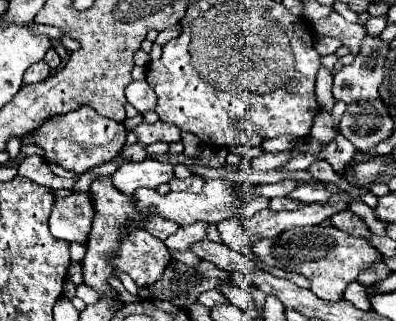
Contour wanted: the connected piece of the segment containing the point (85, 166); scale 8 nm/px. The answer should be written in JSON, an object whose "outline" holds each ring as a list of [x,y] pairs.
{"outline":[[[81,106],[69,114],[57,116],[57,126],[39,126],[35,130],[35,144],[45,150],[47,162],[57,162],[65,170],[83,174],[99,164],[113,160],[125,146],[127,130],[121,122],[99,116],[91,106]]]}

